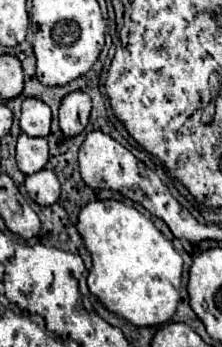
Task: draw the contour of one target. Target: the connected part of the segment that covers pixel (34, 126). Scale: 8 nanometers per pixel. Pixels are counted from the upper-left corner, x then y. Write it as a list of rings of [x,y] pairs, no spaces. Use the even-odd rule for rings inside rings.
[[[34,97],[24,99],[20,129],[26,135],[30,135],[30,137],[48,137],[50,121],[52,121],[52,113],[50,113],[50,109],[44,101],[34,99]]]

